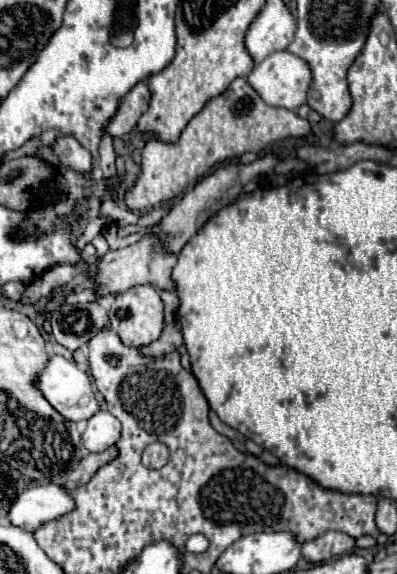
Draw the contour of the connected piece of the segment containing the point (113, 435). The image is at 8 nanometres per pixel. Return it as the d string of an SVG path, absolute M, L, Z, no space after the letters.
M106 410L96 412L82 434L82 444L88 452L102 452L114 446L120 438L120 422Z

